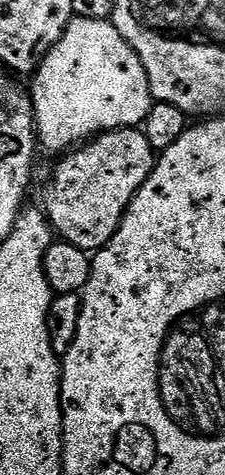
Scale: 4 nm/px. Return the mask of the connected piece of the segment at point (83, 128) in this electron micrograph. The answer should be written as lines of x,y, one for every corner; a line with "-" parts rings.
73,17
58,44
40,61
32,80
36,136
39,145
55,156
98,134
139,127
154,101
142,60
107,18

